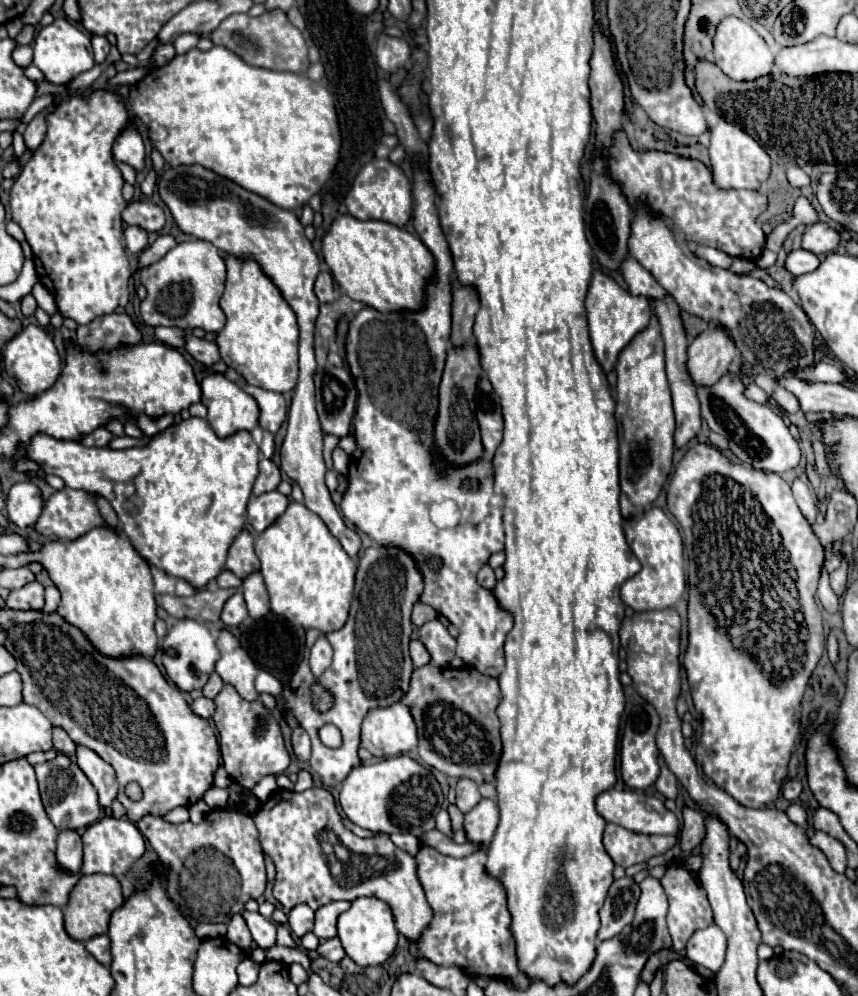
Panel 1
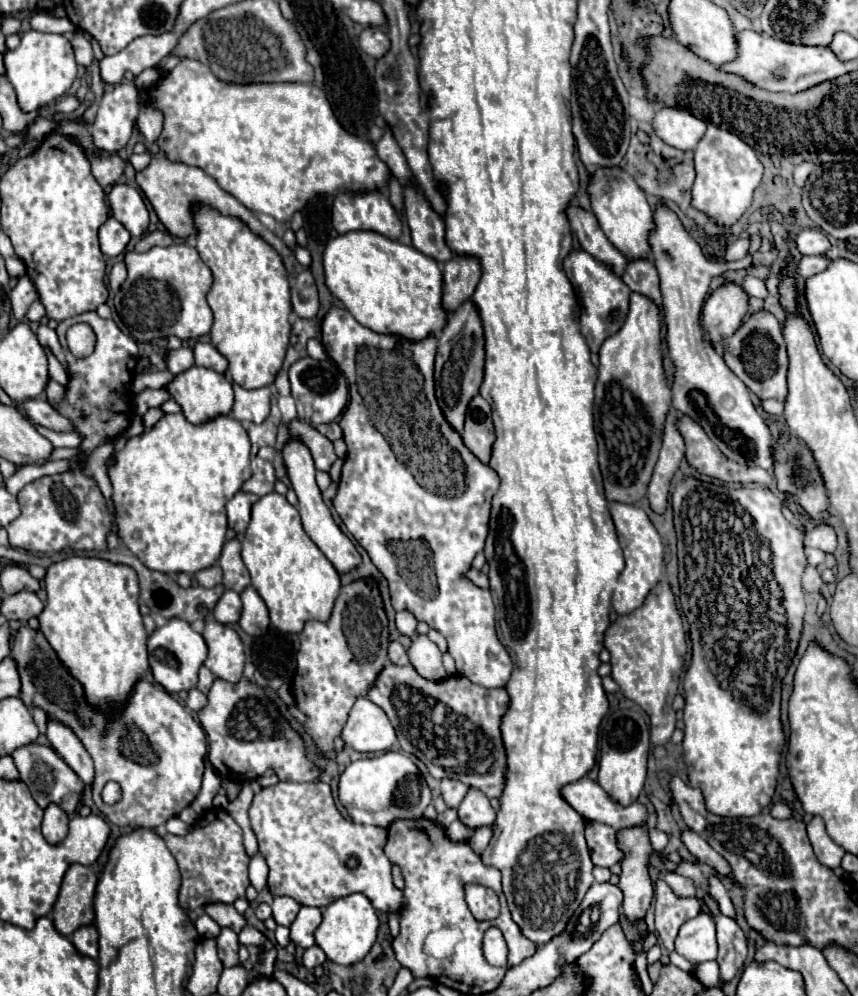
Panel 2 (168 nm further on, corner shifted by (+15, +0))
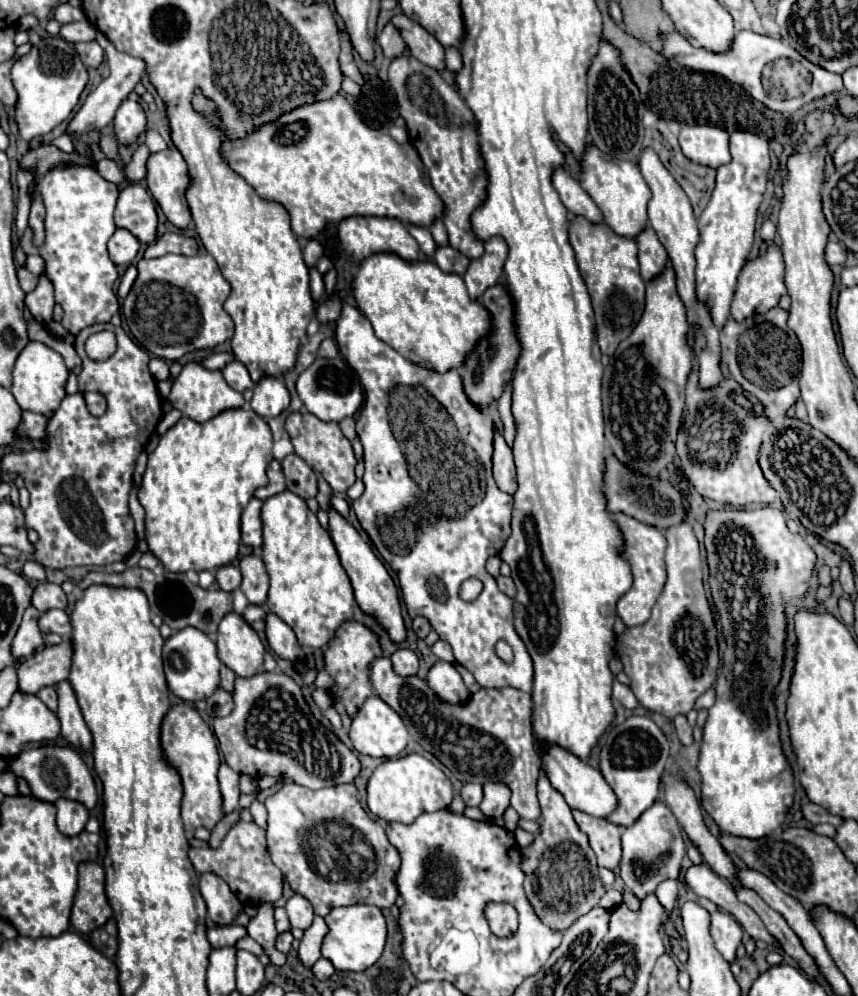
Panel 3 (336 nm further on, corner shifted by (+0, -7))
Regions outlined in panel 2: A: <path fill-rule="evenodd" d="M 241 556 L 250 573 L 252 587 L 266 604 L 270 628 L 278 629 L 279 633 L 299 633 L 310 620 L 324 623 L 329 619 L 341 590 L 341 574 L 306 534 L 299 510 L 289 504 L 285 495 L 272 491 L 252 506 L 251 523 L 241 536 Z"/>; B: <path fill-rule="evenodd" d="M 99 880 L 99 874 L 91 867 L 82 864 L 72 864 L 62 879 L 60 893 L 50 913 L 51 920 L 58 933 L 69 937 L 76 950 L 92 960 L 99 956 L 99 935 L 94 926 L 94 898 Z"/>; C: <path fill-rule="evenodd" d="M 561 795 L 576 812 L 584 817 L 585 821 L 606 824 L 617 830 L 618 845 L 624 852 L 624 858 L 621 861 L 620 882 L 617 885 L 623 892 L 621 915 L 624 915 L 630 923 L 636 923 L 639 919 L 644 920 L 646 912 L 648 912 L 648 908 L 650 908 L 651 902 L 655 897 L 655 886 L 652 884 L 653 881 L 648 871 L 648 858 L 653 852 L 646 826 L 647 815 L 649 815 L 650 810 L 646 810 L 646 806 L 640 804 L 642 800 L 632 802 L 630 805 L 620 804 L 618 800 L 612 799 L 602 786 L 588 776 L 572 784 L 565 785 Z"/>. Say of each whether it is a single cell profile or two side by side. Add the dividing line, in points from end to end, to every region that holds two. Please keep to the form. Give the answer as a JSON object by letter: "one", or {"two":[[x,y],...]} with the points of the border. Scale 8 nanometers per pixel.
{"A":"one","B":{"two":[[93,923],[82,925],[69,937]]},"C":{"two":[[645,825],[627,827],[617,831]]}}

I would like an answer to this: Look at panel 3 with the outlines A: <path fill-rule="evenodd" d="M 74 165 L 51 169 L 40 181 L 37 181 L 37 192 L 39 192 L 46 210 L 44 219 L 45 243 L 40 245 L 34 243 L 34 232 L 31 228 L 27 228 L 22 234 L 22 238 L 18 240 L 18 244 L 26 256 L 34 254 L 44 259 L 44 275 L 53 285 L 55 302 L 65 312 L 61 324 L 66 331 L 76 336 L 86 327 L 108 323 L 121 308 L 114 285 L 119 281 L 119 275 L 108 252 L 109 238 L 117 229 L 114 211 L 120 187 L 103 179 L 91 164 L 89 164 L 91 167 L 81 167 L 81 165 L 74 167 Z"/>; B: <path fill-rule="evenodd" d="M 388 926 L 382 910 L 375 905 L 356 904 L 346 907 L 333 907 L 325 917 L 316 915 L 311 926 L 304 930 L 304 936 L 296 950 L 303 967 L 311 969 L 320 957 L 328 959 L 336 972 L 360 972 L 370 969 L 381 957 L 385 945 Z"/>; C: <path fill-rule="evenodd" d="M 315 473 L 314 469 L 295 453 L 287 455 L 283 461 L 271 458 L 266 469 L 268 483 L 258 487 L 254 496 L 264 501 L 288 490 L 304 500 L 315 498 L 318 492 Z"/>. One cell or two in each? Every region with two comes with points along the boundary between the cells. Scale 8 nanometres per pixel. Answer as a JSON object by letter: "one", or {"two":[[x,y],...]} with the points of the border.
{"A":"one","B":{"two":[[324,917],[323,920],[327,929],[322,937],[320,946],[320,954],[322,956]]},"C":{"two":[[280,461],[283,475],[286,489]]}}

